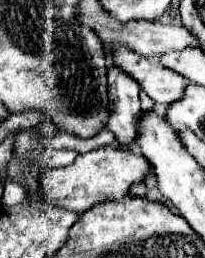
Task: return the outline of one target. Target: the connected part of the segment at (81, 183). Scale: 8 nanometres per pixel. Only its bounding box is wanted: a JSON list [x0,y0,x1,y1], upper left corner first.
[40,145,152,213]

